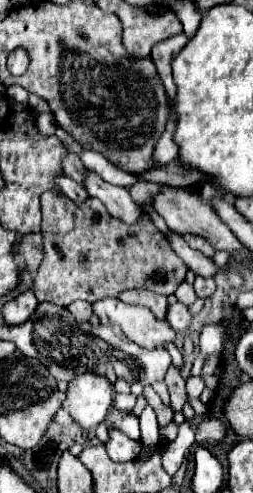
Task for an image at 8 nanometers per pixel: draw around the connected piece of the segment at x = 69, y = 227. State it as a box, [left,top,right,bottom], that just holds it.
[35,190,187,308]

